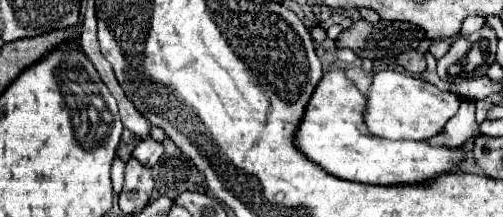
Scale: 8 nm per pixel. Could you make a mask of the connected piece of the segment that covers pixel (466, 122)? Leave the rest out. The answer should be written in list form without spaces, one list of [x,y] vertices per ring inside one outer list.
[[[463,101],[459,111],[457,111],[457,115],[445,125],[443,133],[437,135],[435,139],[427,139],[425,143],[429,143],[429,145],[459,147],[459,145],[463,145],[471,137],[481,137],[483,133],[479,131],[479,123],[471,115],[471,105],[473,105],[471,101]]]

